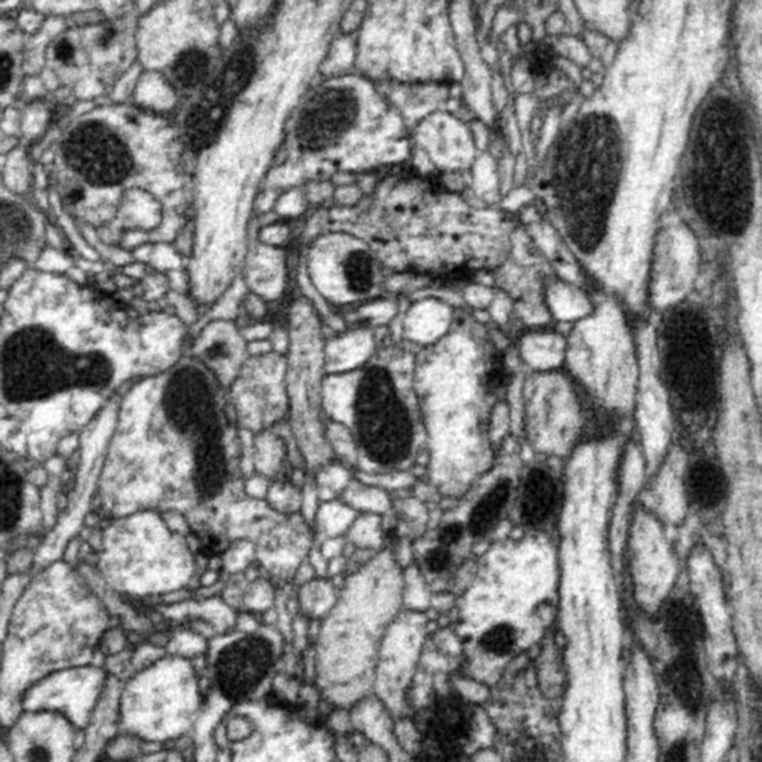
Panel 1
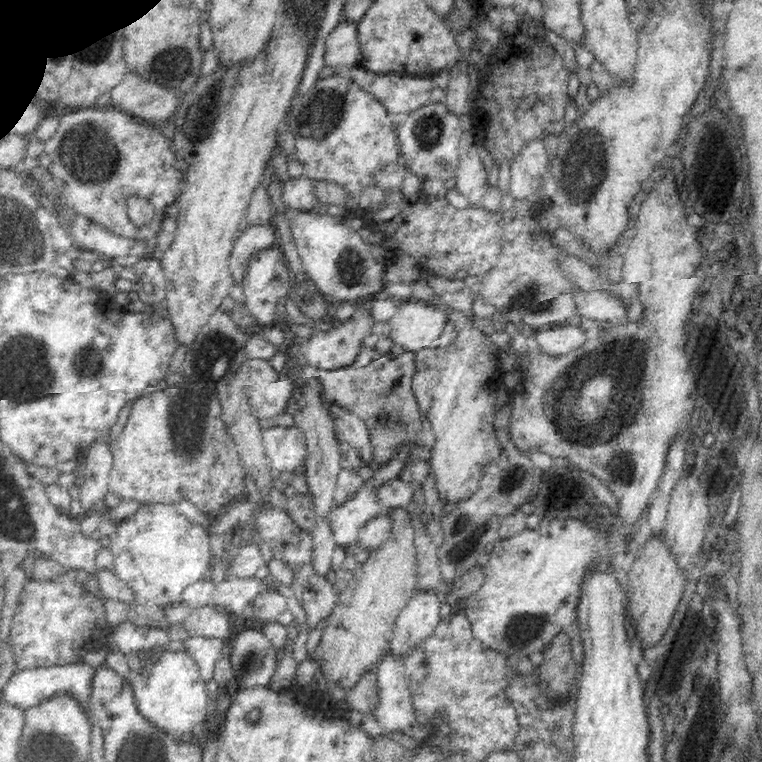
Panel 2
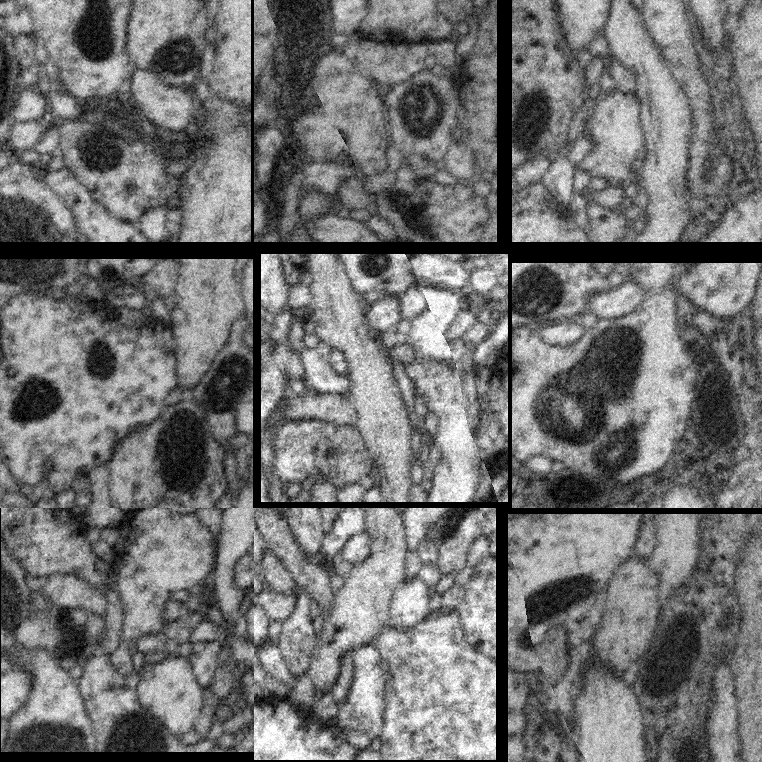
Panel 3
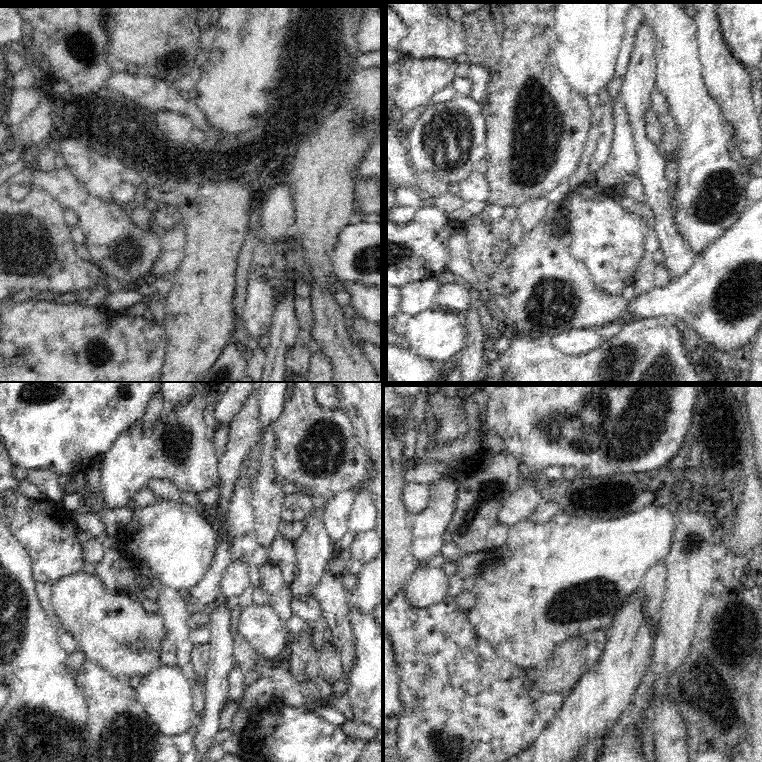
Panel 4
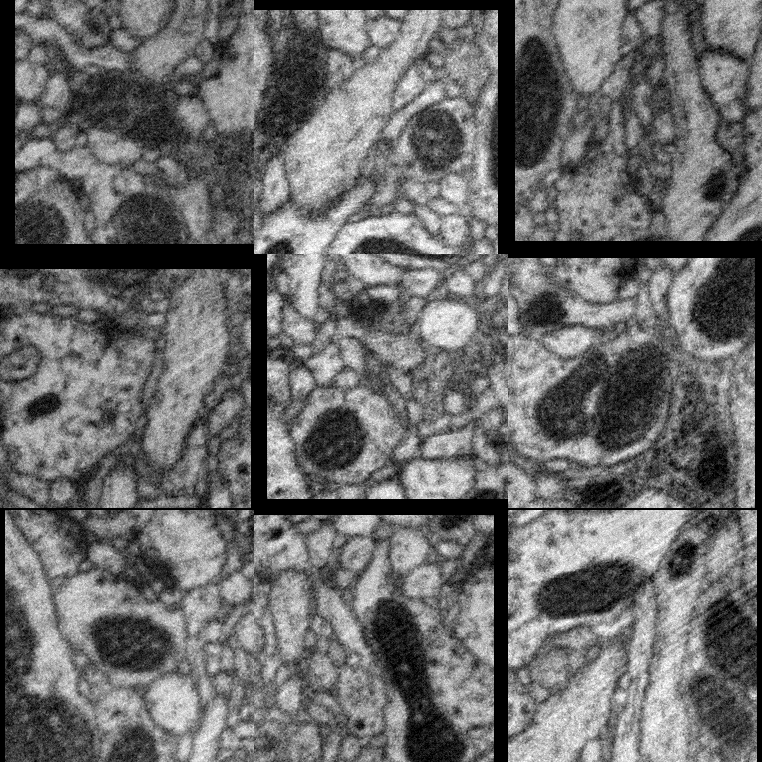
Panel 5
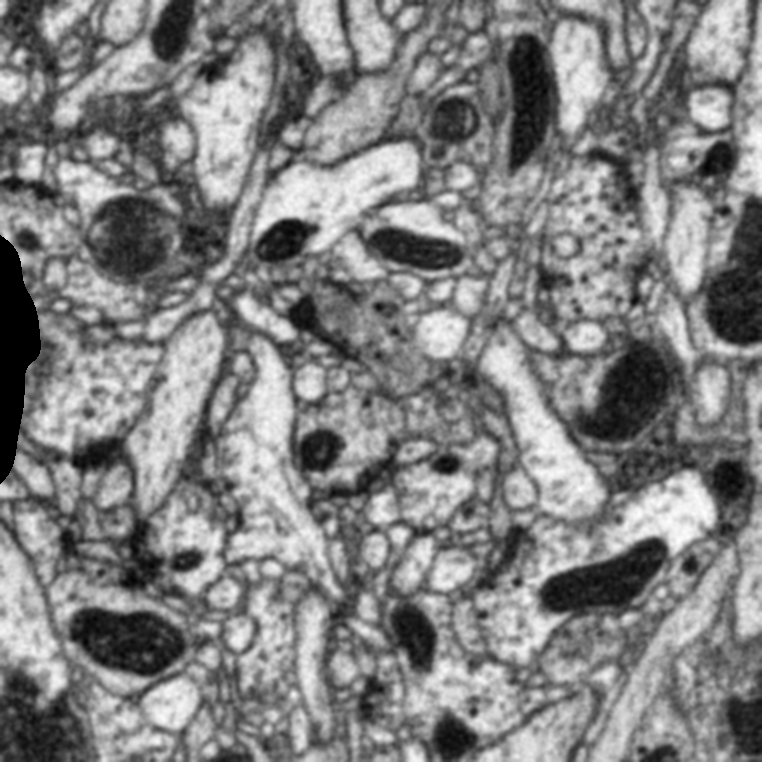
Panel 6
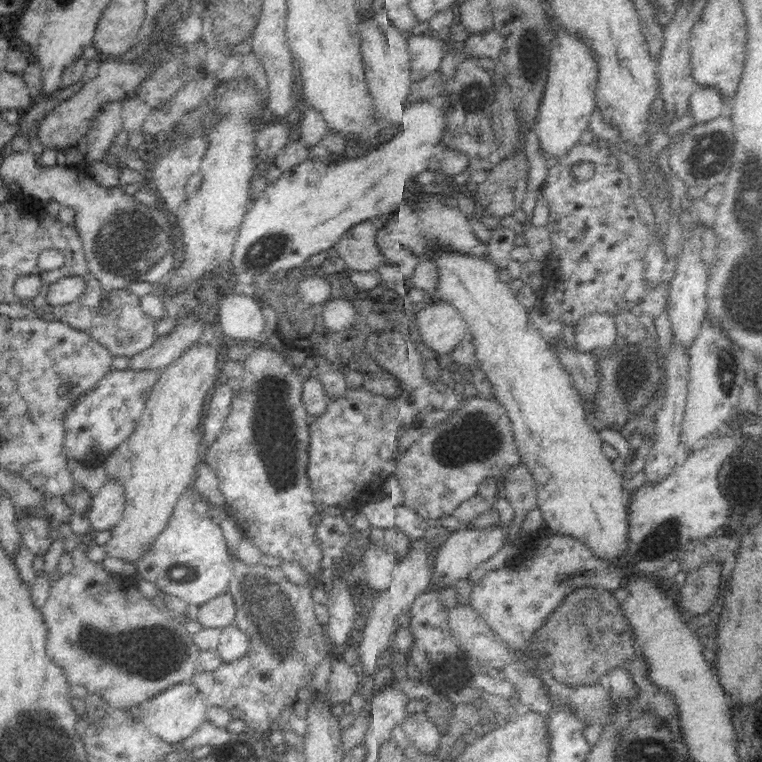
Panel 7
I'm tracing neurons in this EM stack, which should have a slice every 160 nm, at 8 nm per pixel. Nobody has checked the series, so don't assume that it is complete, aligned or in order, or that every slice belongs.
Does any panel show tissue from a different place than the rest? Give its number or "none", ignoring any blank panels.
none

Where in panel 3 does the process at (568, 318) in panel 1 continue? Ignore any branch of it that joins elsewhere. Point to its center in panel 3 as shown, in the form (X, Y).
(628, 297)

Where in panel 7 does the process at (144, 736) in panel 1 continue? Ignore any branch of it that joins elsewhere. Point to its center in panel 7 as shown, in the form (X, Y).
(174, 714)

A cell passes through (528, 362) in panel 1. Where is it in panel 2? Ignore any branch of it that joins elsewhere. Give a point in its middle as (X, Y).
(559, 341)

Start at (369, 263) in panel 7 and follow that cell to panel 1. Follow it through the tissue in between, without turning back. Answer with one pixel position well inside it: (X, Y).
(350, 350)

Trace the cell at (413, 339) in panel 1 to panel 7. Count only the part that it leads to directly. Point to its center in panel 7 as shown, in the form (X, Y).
(441, 328)

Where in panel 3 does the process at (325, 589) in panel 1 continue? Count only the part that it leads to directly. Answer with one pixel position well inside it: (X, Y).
(277, 578)

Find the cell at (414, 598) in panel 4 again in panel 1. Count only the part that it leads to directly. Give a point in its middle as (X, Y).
(400, 651)

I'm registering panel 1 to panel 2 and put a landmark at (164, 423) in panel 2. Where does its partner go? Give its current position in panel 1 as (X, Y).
(155, 425)

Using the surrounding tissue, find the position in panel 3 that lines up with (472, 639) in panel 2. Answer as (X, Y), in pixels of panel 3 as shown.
(455, 650)

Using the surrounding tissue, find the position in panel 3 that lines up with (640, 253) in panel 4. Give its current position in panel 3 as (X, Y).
(633, 225)

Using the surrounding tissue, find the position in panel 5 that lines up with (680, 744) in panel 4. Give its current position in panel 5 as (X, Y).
(671, 740)

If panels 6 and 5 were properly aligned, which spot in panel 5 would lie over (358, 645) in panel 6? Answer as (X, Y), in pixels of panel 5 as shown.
(343, 651)

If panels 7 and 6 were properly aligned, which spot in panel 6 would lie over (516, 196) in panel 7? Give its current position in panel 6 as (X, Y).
(516, 206)

